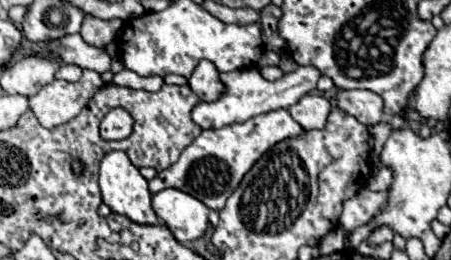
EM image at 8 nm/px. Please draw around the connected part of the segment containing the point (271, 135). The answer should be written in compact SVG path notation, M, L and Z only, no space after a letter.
M275 109L275 113L263 113L259 117L251 117L251 121L245 123L233 123L221 129L207 129L201 131L199 137L193 139L191 145L187 145L171 167L163 169L149 181L149 193L155 195L163 189L179 189L207 207L221 211L227 197L237 189L239 181L251 169L251 165L267 151L271 145L283 141L283 137L297 137L303 133L301 125L293 121L293 117L287 113L287 109Z

